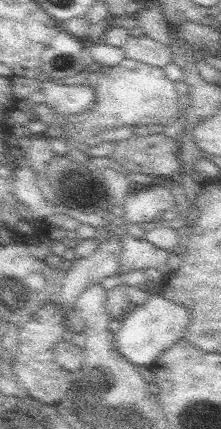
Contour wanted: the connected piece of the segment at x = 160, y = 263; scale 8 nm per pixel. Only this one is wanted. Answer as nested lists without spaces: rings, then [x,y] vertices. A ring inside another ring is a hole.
[[[125,233],[120,238],[122,240],[120,275],[154,267],[160,271],[161,279],[165,280],[173,272],[168,265],[168,258],[171,253],[165,249],[157,248],[146,239],[134,238],[131,233]]]

